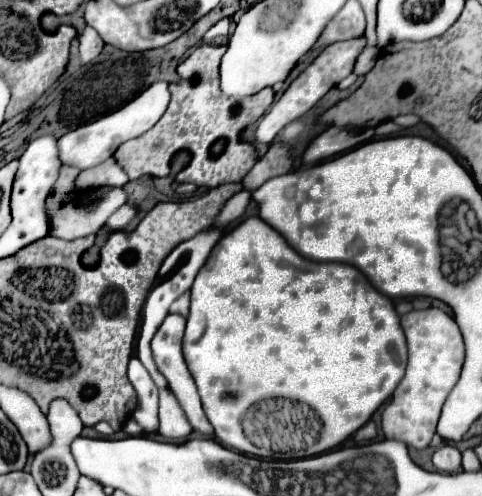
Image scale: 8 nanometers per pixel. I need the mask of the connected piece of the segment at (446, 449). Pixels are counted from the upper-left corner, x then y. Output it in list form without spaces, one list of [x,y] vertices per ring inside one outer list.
[[[444,445],[432,455],[432,463],[440,473],[456,473],[460,469],[460,451],[452,445]]]

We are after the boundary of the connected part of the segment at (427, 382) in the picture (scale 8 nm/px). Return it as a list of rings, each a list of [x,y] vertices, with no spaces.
[[[442,309],[410,311],[402,315],[402,329],[408,339],[408,367],[392,395],[392,401],[382,411],[382,431],[386,439],[402,441],[412,449],[422,451],[430,445],[436,433],[440,409],[460,377],[464,341],[456,321]]]

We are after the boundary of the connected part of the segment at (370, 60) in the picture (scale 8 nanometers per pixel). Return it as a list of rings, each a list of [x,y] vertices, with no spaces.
[[[364,47],[364,51],[360,53],[358,61],[356,61],[356,67],[354,71],[370,71],[374,67],[374,61],[378,57],[378,49],[370,49],[370,47]]]

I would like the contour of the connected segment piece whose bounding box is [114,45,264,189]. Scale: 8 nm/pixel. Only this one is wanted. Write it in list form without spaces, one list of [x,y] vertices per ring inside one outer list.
[[[200,45],[178,65],[180,83],[170,83],[172,101],[162,119],[144,135],[126,141],[114,153],[114,159],[130,179],[142,175],[168,177],[174,173],[176,183],[194,183],[212,189],[222,183],[240,183],[254,167],[258,161],[256,147],[244,143],[240,133],[264,113],[264,91],[242,99],[242,105],[218,105],[218,59],[224,51],[226,47]]]

